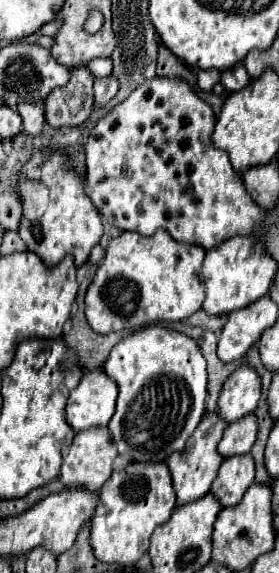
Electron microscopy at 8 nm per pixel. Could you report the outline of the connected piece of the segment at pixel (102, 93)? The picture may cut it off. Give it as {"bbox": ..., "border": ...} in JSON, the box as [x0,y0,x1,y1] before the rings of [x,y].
{"bbox":[94,76,120,106],"border":[[[104,76],[104,78],[96,78],[94,80],[94,98],[98,106],[104,106],[108,100],[112,100],[116,96],[120,88],[120,82],[116,76]]]}

